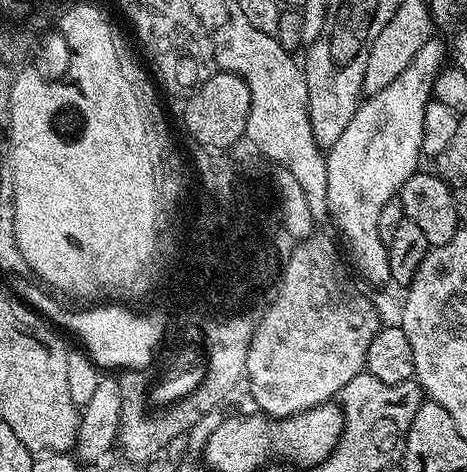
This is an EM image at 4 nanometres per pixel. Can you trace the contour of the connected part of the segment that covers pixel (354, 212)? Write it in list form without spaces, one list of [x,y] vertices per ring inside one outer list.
[[[433,38],[431,40],[428,40],[426,42],[426,46],[422,46],[422,50],[418,50],[418,54],[414,54],[414,58],[411,60],[411,62],[406,66],[406,70],[402,70],[402,74],[398,74],[398,78],[394,78],[394,82],[390,82],[390,86],[386,86],[386,90],[378,90],[378,94],[374,94],[373,96],[368,96],[367,99],[365,99],[363,101],[363,103],[361,103],[360,107],[357,108],[356,113],[354,114],[354,118],[350,118],[350,126],[346,126],[346,130],[342,130],[342,138],[338,138],[338,142],[334,142],[328,149],[326,152],[327,158],[328,158],[328,165],[326,166],[326,202],[328,203],[328,214],[331,220],[331,223],[336,223],[336,228],[338,231],[340,231],[340,236],[339,239],[342,241],[343,244],[343,240],[344,239],[344,244],[346,247],[348,247],[348,256],[347,259],[350,261],[351,264],[351,260],[352,259],[352,264],[351,267],[354,269],[355,272],[355,268],[356,267],[356,272],[355,275],[357,277],[359,277],[359,279],[361,281],[364,280],[369,280],[370,283],[372,284],[388,284],[389,281],[391,281],[392,279],[392,275],[390,274],[390,258],[388,257],[388,245],[384,244],[382,242],[382,237],[380,235],[378,235],[378,218],[381,216],[382,214],[382,206],[386,206],[386,202],[390,202],[391,200],[397,199],[400,187],[402,187],[405,182],[408,181],[408,179],[411,178],[411,176],[413,176],[413,174],[418,171],[418,169],[421,167],[420,164],[420,160],[422,161],[422,118],[426,118],[426,106],[428,105],[429,100],[432,99],[432,88],[433,86],[436,84],[436,79],[439,78],[442,69],[445,67],[446,61],[444,61],[444,56],[445,56],[445,60],[446,60],[446,44],[444,41],[444,44],[442,41],[439,40],[439,38]]]

